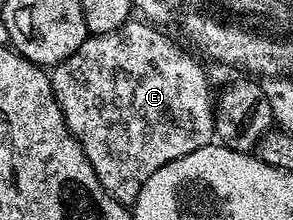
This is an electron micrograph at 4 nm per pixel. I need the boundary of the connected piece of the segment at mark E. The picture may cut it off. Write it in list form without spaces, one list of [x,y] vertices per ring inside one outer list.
[[[129,20],[121,28],[117,28],[108,34],[92,34],[83,43],[77,52],[73,52],[50,71],[53,92],[57,96],[57,104],[65,116],[65,124],[71,129],[72,136],[79,141],[79,146],[83,150],[83,155],[89,160],[93,172],[101,180],[101,184],[106,188],[116,200],[124,204],[134,204],[139,199],[139,193],[144,184],[161,168],[165,168],[173,160],[181,160],[181,156],[189,156],[189,152],[197,152],[197,148],[212,145],[215,138],[215,108],[213,105],[213,90],[207,83],[207,74],[203,71],[203,66],[191,54],[186,54],[177,43],[171,38],[166,38],[162,34],[158,25],[147,20]]]

